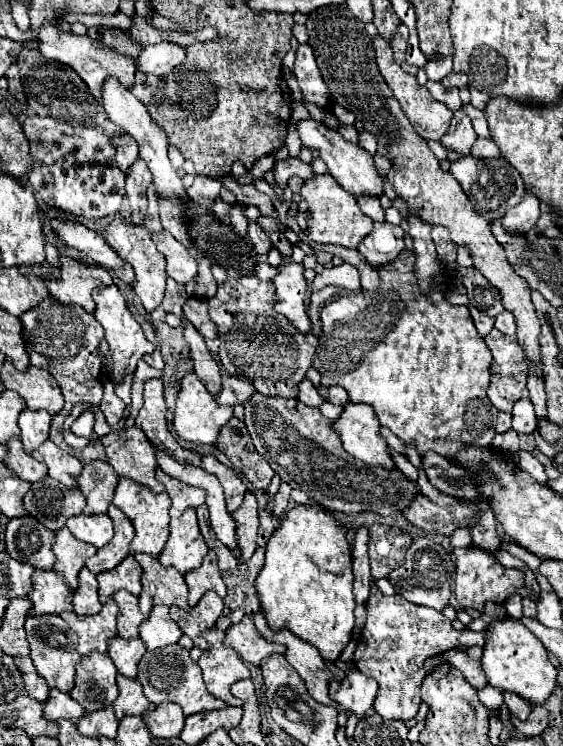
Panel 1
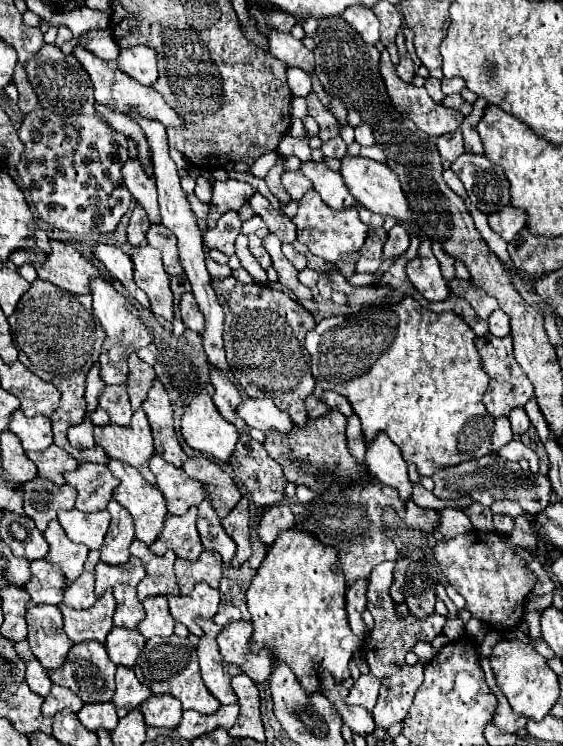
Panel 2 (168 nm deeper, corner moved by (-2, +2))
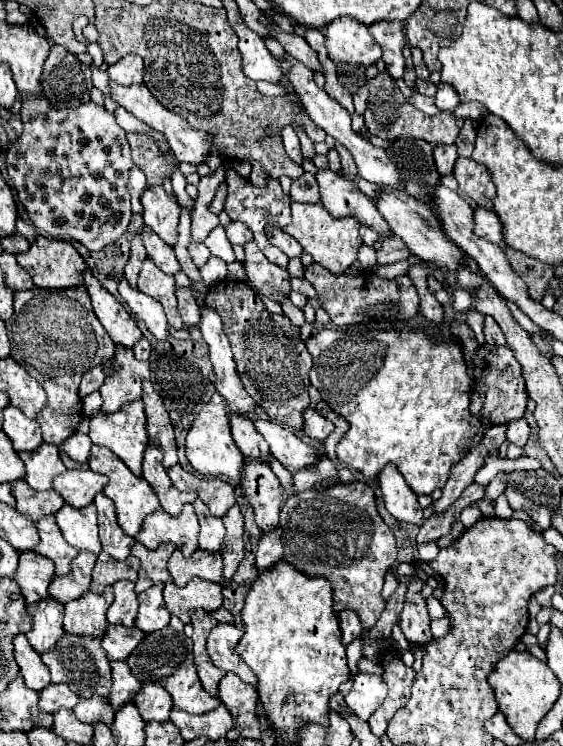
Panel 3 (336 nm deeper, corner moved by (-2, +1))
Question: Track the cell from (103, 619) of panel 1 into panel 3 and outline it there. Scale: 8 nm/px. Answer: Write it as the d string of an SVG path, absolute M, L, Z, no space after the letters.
M107 586L103 594L85 592L81 598L65 604L63 630L77 636L103 636L107 628L105 612L113 602L113 588Z

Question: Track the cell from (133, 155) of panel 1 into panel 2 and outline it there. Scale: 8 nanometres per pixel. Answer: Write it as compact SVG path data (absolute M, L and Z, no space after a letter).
M129 157L129 161L121 169L123 181L131 195L145 207L149 221L159 223L159 207L157 207L157 187L149 183L149 177L145 175L143 167L139 165L139 159Z

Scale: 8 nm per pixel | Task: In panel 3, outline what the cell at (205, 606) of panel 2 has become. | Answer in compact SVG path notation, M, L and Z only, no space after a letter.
M193 578L187 586L179 588L173 582L165 584L163 598L167 604L167 610L175 614L183 624L189 624L189 610L203 608L207 612L217 610L223 604L223 586L217 582L207 582Z

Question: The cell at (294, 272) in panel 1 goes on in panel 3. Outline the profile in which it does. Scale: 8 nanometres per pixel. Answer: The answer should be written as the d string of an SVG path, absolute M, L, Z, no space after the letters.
M229 168L225 182L227 182L227 192L229 192L229 194L227 194L227 200L225 200L225 212L229 214L229 218L243 222L243 224L253 232L255 244L261 248L261 252L263 252L273 264L287 268L289 258L287 258L279 248L275 248L273 244L269 244L267 234L265 234L265 226L267 226L267 218L269 218L269 216L276 216L276 221L281 228L291 222L291 198L281 190L279 180L267 176L267 186L259 188L259 186L253 186L247 178L239 176L233 168Z

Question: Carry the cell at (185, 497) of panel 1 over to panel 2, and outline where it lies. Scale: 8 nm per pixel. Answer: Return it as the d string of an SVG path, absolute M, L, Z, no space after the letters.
M159 455L151 457L149 469L157 477L157 487L165 495L171 515L183 515L191 505L199 505L207 497L201 481L195 481L183 469L163 461Z

